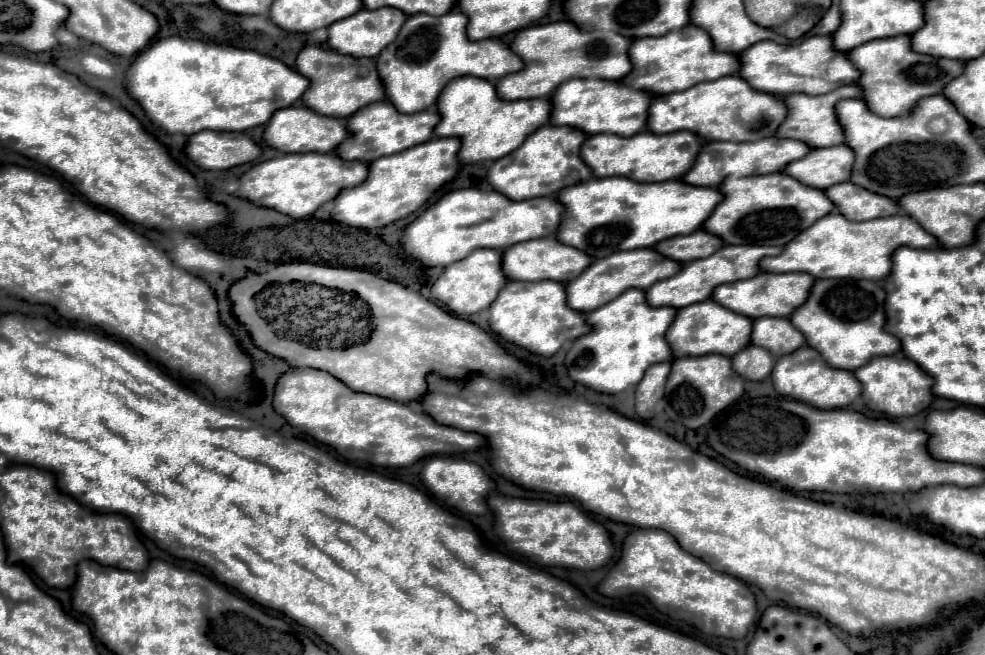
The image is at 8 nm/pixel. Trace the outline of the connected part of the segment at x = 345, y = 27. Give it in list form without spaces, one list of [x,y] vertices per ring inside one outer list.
[[[378,8],[378,10],[360,10],[336,24],[330,24],[326,28],[326,44],[340,54],[348,54],[348,56],[356,56],[356,58],[376,58],[382,48],[386,48],[392,40],[396,40],[398,30],[402,28],[402,24],[406,22],[406,14],[396,10],[396,8]]]

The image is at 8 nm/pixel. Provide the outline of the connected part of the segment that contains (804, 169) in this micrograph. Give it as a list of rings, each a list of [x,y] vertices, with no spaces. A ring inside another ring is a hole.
[[[848,146],[836,148],[814,148],[800,160],[788,162],[782,172],[796,176],[802,184],[812,184],[812,188],[828,188],[850,178],[854,164],[854,152]]]

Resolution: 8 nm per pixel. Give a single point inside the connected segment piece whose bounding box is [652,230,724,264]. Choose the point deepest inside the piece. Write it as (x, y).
(682, 249)

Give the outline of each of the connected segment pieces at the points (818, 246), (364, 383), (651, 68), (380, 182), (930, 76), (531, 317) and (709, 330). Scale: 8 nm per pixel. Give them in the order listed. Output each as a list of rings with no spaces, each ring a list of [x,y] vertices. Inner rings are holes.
[[[830,212],[824,216],[824,220],[812,224],[812,228],[800,232],[796,240],[790,240],[782,254],[764,258],[758,266],[762,272],[806,272],[814,278],[884,280],[892,268],[890,254],[900,246],[934,248],[938,242],[906,214],[874,218],[868,222],[852,222],[838,212]]]
[[[286,262],[286,264],[276,264],[276,266],[270,266],[268,270],[264,272],[254,272],[254,274],[248,274],[236,282],[230,284],[228,288],[228,300],[232,304],[232,314],[236,316],[236,320],[248,328],[248,334],[252,338],[252,342],[276,356],[276,358],[282,358],[284,362],[288,362],[290,366],[298,366],[298,368],[316,368],[316,370],[324,370],[332,376],[336,376],[340,382],[348,384],[348,388],[352,388],[354,392],[366,392],[366,394],[376,394],[376,396],[382,396],[382,398],[390,398],[390,400],[396,400],[396,402],[412,402],[412,400],[418,400],[420,396],[424,396],[426,392],[426,374],[428,372],[436,372],[440,376],[446,376],[446,378],[454,378],[458,382],[464,382],[472,372],[482,372],[490,378],[512,378],[516,380],[518,384],[522,386],[530,386],[530,384],[538,384],[540,382],[540,374],[532,368],[528,368],[526,364],[522,364],[518,358],[514,358],[512,354],[508,354],[502,346],[498,346],[482,328],[478,328],[476,324],[468,322],[468,320],[462,320],[454,314],[448,314],[444,312],[442,308],[438,308],[434,302],[422,298],[418,292],[414,290],[408,290],[396,282],[390,282],[390,280],[384,280],[372,272],[366,272],[366,270],[352,270],[352,268],[332,268],[332,266],[320,266],[320,264],[308,264],[308,262]]]
[[[684,26],[676,32],[668,32],[658,38],[640,38],[632,40],[628,48],[628,56],[632,60],[632,72],[620,80],[620,84],[636,90],[650,92],[654,96],[682,92],[690,86],[704,82],[704,80],[718,80],[722,76],[734,74],[738,70],[736,54],[716,52],[712,46],[710,36],[696,26]]]
[[[432,138],[424,144],[412,146],[392,156],[376,158],[368,164],[368,176],[364,184],[356,188],[342,188],[330,210],[334,222],[342,222],[352,228],[382,228],[390,222],[410,216],[424,204],[428,204],[440,188],[444,188],[458,172],[460,162],[456,152],[460,148],[458,138]]]
[[[894,36],[894,38],[878,38],[860,44],[860,48],[852,48],[846,56],[852,56],[852,64],[864,72],[856,84],[864,88],[864,104],[868,104],[868,110],[878,116],[904,116],[912,110],[912,106],[932,94],[940,94],[942,88],[962,74],[962,60],[948,60],[948,58],[934,58],[924,56],[918,52],[912,52],[908,36]]]
[[[510,280],[498,292],[496,300],[488,306],[488,324],[492,332],[496,332],[500,338],[538,356],[552,356],[566,342],[572,342],[576,336],[588,332],[584,314],[568,308],[564,286],[552,280],[544,280],[536,284]]]
[[[704,300],[700,304],[690,304],[688,308],[680,308],[676,312],[674,322],[666,332],[668,346],[672,348],[672,358],[676,356],[704,356],[704,354],[722,354],[734,356],[742,348],[748,346],[748,336],[752,330],[752,320],[740,316],[714,300]]]

